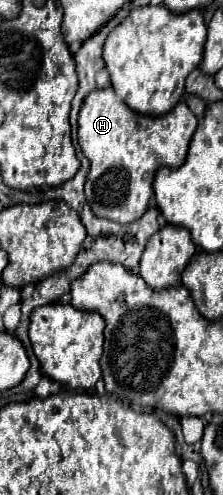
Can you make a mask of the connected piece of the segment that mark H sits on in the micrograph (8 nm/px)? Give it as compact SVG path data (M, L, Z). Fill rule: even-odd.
M113 88L91 92L79 112L79 144L83 154L91 162L91 170L85 180L85 196L95 216L107 218L119 224L129 224L139 220L147 210L149 198L153 196L151 186L153 186L155 172L161 166L179 168L185 162L195 128L197 128L197 116L191 112L191 108L183 100L169 114L141 116L133 112L131 108L127 108L127 104L123 104L123 100L113 92Z

